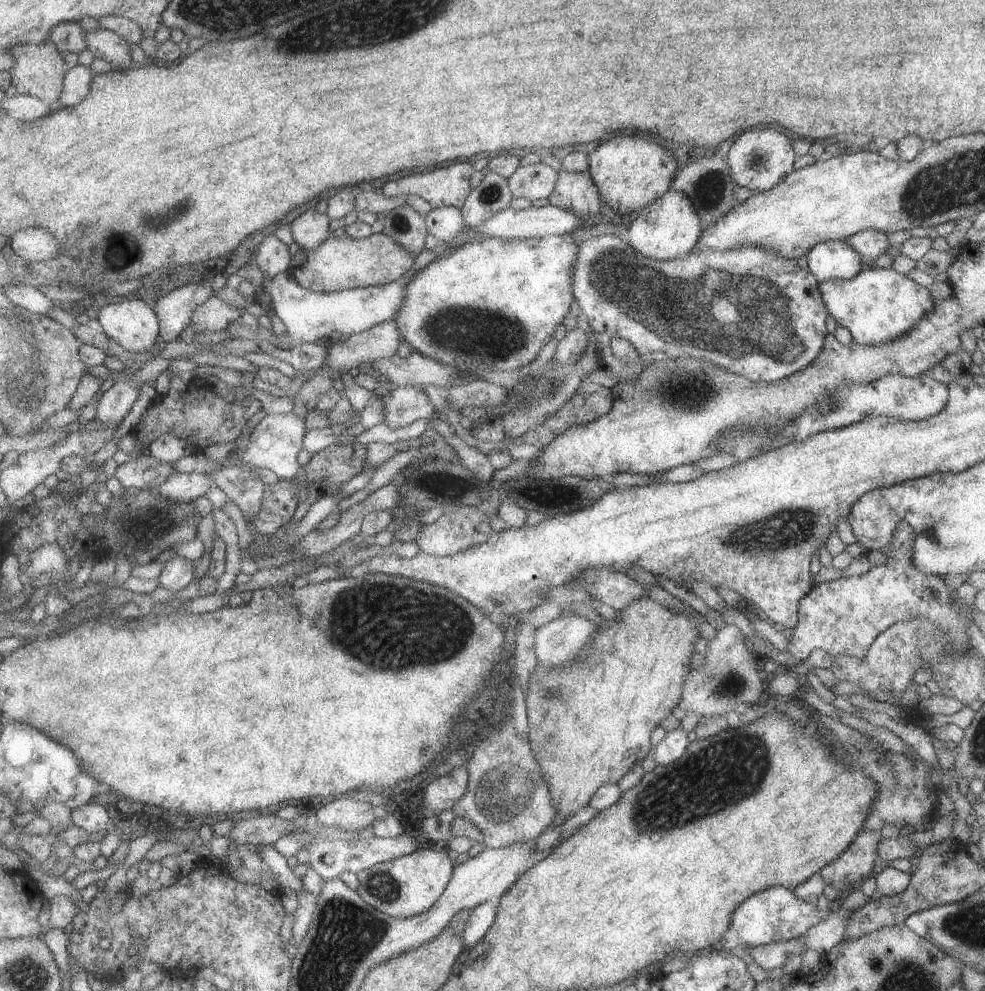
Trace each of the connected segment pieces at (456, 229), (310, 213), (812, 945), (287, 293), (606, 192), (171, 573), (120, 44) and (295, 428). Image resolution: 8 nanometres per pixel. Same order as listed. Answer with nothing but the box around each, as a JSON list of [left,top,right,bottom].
[[427,207,468,243],[290,208,332,250],[799,906,850,958],[268,272,409,347],[587,136,679,217],[158,555,197,593],[86,29,133,70],[236,413,306,481]]

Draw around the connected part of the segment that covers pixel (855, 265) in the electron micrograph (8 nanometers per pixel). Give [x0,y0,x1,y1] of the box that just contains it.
[806,240,864,283]

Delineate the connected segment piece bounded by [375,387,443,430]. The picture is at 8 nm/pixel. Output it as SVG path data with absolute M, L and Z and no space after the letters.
M397 387L390 392L378 391L375 398L380 398L385 409L385 424L392 430L413 424L419 418L431 419L433 414L443 416L433 406L423 388Z

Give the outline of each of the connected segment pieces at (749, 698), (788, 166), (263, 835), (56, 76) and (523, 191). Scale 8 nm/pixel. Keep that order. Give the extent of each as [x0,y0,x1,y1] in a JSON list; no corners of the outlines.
[[677,625,763,716],[725,128,796,193],[230,814,309,848],[6,40,70,104],[508,162,560,201]]

